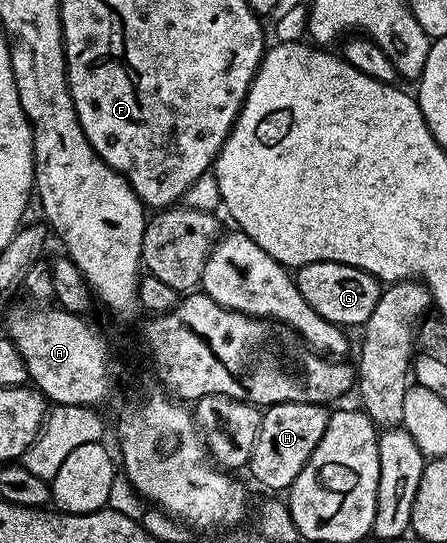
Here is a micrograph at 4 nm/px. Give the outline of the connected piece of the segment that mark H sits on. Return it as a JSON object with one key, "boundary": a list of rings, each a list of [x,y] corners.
{"boundary":[[[270,404],[264,409],[259,426],[259,438],[255,438],[253,453],[249,455],[247,472],[250,472],[265,488],[287,490],[299,478],[299,470],[307,466],[307,458],[315,454],[315,446],[327,430],[330,413],[319,404]]]}

